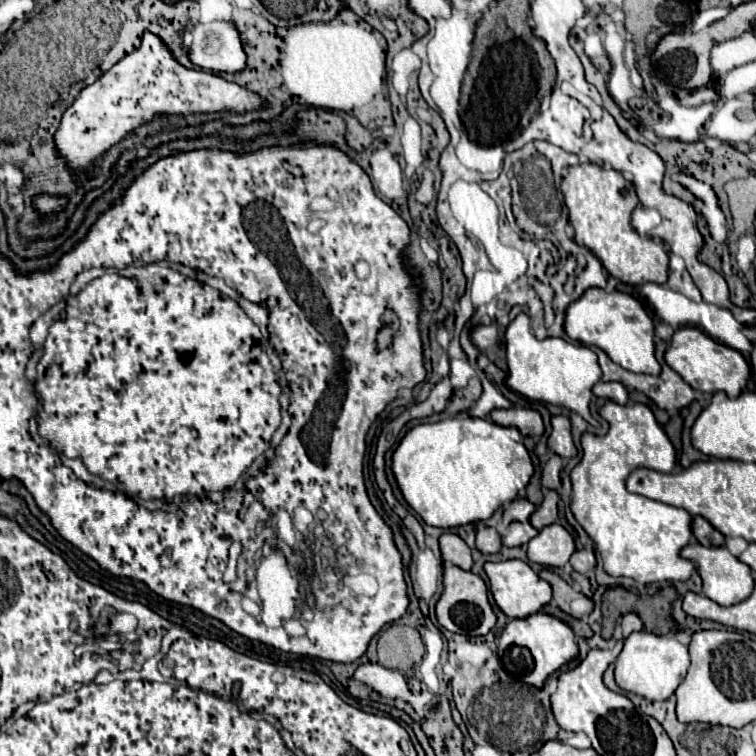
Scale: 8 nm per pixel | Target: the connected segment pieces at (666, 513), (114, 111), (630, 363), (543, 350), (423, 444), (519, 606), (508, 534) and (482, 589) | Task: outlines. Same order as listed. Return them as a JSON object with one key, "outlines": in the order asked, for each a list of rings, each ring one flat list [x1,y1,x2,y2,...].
{"outlines":[[[606,402,600,416,610,424,606,436,582,434,582,460,570,473,572,484,571,511,580,526,594,540,602,556,604,570,610,576,628,576,640,584,662,580,684,582,692,576,692,560,684,560,680,550,692,538,692,516,646,496,628,492,626,478,636,468,650,468,670,474,676,466,676,450,652,410,644,404,620,406]],[[144,32,140,48,114,64,92,86,84,88,76,102,64,112,62,122,54,134,54,148,72,170,72,180,82,186,88,180,88,174,94,170,96,162,114,144,124,140,142,124,152,122,156,116,212,112,246,114,252,110,264,110,268,106,270,104,260,94,250,92,236,82,228,82,212,72,188,70,180,66,156,34]],[[602,288,586,290,580,300,568,306,564,328,572,340,588,346,598,346,610,356,610,360,630,372,660,372,660,364,654,358,654,322,646,314,644,306,628,294,606,292]],[[522,312,506,328,506,362,508,362,508,386,528,400,538,400,554,406,564,406,580,414,592,426,600,426,590,416,590,398,594,384,602,378,594,350,582,344,572,344,564,338,538,340,532,334,530,318]],[[460,416,408,430,392,454,392,472,404,500,428,526,454,528,488,520,502,504,518,498,534,468,516,428]],[[504,560,504,562,486,562,484,570,490,578,490,592,498,604,498,608,508,618,528,618,536,614,542,606,552,600,552,588,546,580,542,580,526,562,522,560]],[[512,522,508,528,504,528,504,532,502,532,502,542,504,542,506,546,522,546,522,544,526,544,534,534,536,534,536,530,534,530,530,524]],[[446,564,444,590,436,602,436,618,448,632,462,636,486,636,496,624,496,614,488,602,488,588,484,580,478,574,466,572,454,564]]]}

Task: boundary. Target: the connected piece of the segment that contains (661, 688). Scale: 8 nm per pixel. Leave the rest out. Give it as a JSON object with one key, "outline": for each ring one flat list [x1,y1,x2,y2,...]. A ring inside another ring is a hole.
{"outline":[[640,630,632,632,624,640,624,648,616,660,616,682,622,690,634,692,648,700,668,700,668,690,674,694,678,684,686,676,688,664,688,648,680,644,676,638]]}

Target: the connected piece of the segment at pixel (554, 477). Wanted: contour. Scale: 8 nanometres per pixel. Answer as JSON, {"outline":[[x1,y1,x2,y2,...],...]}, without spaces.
{"outline":[[552,454,546,466,542,468,542,486,550,490,560,488,560,470,562,470,562,458,558,454]]}

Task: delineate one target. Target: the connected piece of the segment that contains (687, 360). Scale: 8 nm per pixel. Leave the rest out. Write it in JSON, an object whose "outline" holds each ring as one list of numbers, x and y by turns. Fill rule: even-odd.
{"outline":[[680,328,680,330,676,330,674,336,672,336,672,342,670,342,670,348,664,354,664,360,694,390,710,392,710,394,726,392,730,398,740,396,740,392,746,386,748,376,750,376,750,366,738,350,712,340,708,334,704,334,698,328]]}

